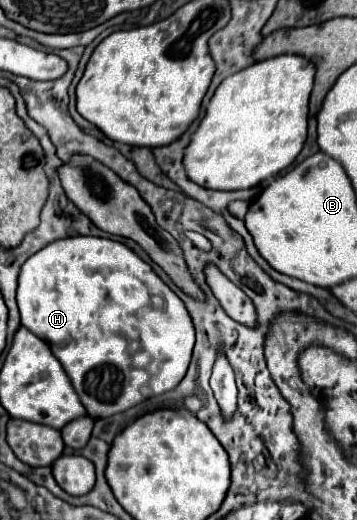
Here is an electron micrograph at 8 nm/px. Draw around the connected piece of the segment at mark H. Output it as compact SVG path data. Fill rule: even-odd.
M101 237L57 239L31 255L19 273L17 305L21 323L41 337L63 365L87 415L93 419L123 413L151 395L161 395L185 377L195 329L183 301L127 245Z

